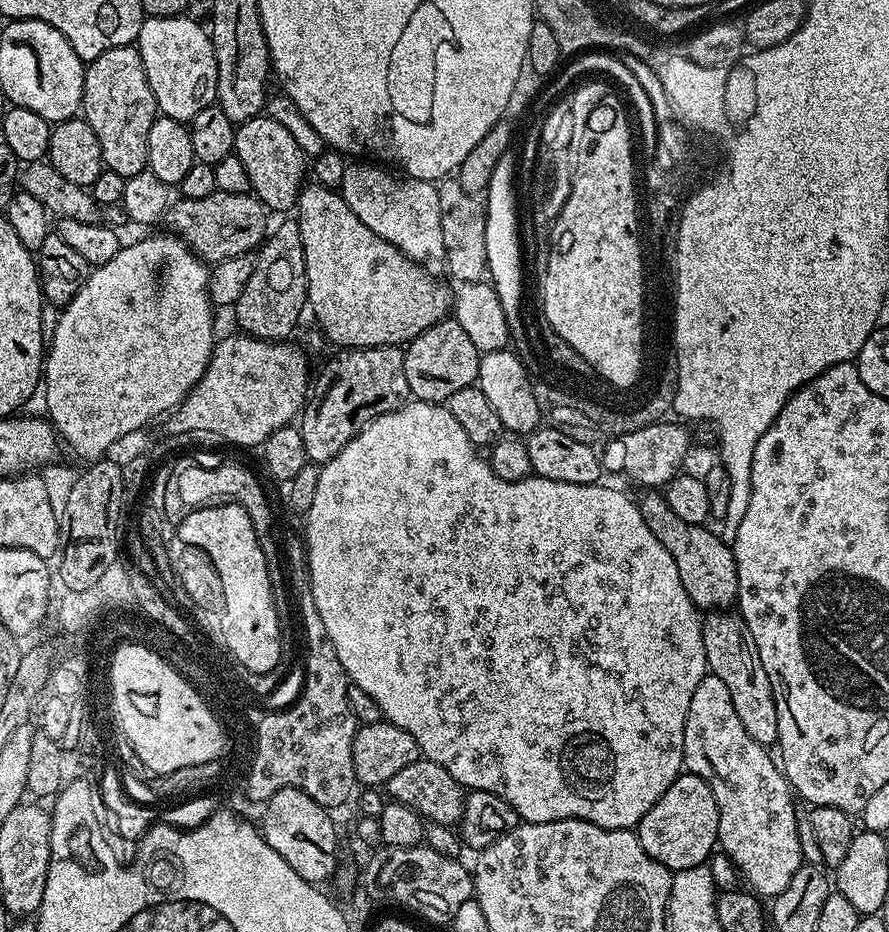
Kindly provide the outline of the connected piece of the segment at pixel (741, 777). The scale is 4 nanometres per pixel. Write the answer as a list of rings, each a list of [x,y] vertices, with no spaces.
[[[705,674],[702,682],[698,682],[698,690],[694,690],[694,698],[690,698],[690,710],[686,714],[684,768],[702,778],[712,788],[718,802],[716,839],[719,847],[724,847],[725,854],[753,884],[749,885],[764,898],[771,898],[786,890],[786,882],[794,878],[802,863],[796,825],[798,809],[792,805],[794,793],[773,753],[771,756],[768,752],[771,751],[765,745],[754,742],[754,738],[746,734],[738,714],[734,714],[734,702],[730,698],[730,690],[726,690],[726,682],[717,676]]]

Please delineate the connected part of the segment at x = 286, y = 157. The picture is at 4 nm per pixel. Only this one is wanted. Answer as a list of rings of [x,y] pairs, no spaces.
[[[261,114],[237,125],[233,153],[242,162],[250,178],[253,195],[269,211],[291,211],[303,188],[308,160],[293,132],[282,122]]]

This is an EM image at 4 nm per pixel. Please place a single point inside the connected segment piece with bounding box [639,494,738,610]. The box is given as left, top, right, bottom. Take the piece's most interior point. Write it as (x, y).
(706, 564)

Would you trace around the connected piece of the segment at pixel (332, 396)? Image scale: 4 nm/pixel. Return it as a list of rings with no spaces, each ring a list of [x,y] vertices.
[[[387,344],[386,346],[378,346],[377,348],[345,348],[335,353],[337,356],[325,366],[320,372],[320,377],[315,377],[314,383],[310,388],[310,395],[307,397],[306,403],[298,417],[298,427],[302,434],[302,443],[306,445],[306,454],[309,461],[313,465],[323,466],[326,462],[330,462],[330,458],[334,458],[334,454],[338,454],[338,450],[342,450],[342,446],[346,446],[346,442],[350,442],[360,433],[363,428],[370,422],[374,422],[374,418],[378,418],[387,412],[393,412],[395,408],[402,407],[409,399],[408,383],[406,382],[406,362],[404,361],[404,348]]]

